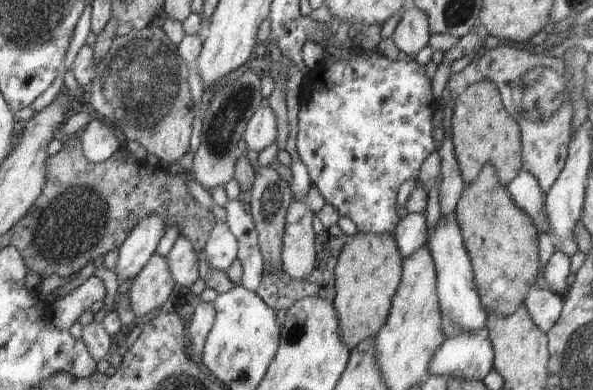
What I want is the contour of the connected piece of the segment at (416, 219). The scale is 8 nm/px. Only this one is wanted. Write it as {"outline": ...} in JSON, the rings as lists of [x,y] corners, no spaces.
{"outline":[[[425,213],[407,214],[397,223],[393,235],[402,258],[408,257],[419,247],[426,245],[428,227]]]}

